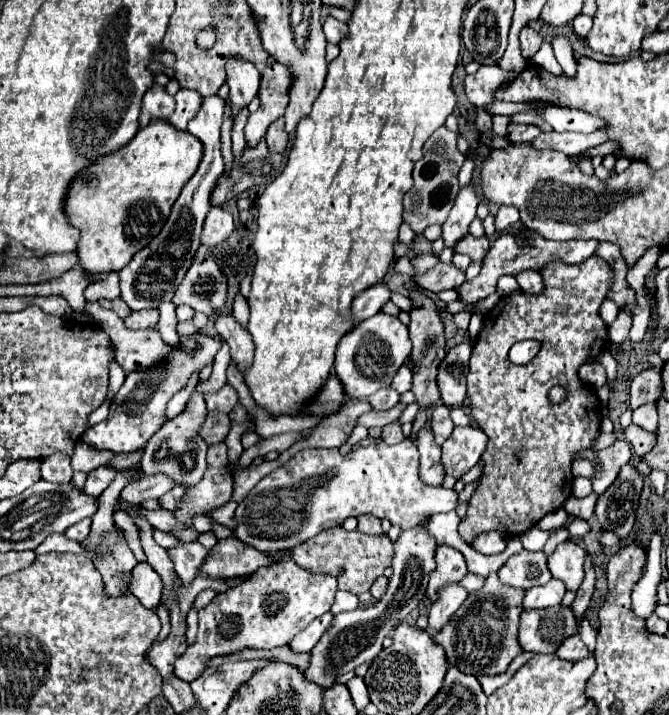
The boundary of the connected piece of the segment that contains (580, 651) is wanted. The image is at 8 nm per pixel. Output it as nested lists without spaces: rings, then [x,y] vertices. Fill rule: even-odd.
[[[574,635],[574,637],[566,639],[566,641],[560,645],[560,649],[556,651],[556,655],[558,655],[560,659],[564,659],[564,661],[576,663],[576,661],[580,661],[580,659],[584,659],[584,657],[588,655],[588,649],[586,649],[584,641],[582,641],[578,635]]]

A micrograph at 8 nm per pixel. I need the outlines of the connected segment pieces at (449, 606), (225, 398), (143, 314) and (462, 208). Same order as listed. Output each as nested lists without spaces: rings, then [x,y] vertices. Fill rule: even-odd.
[[[448,583],[448,587],[440,587],[440,595],[436,599],[436,603],[432,603],[430,607],[430,631],[440,631],[450,617],[454,615],[454,611],[464,603],[466,599],[466,589],[460,583]]]
[[[228,383],[216,391],[216,393],[206,393],[204,395],[206,399],[206,405],[208,409],[218,409],[218,411],[224,411],[224,413],[230,413],[234,409],[234,405],[238,403],[238,393],[234,387],[230,387]]]
[[[136,311],[130,313],[130,317],[126,317],[124,323],[130,329],[144,329],[144,327],[156,327],[158,319],[160,319],[158,311]]]
[[[472,183],[460,189],[450,215],[446,223],[442,225],[444,229],[442,237],[444,237],[446,247],[454,247],[454,243],[468,233],[468,223],[472,223],[472,219],[476,217],[478,203],[480,203],[480,197],[476,195],[476,187]]]

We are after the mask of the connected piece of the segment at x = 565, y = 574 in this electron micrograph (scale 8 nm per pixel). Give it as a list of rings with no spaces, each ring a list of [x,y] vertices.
[[[572,539],[560,543],[552,555],[548,555],[548,569],[552,577],[562,579],[568,591],[578,591],[584,579],[586,551]]]

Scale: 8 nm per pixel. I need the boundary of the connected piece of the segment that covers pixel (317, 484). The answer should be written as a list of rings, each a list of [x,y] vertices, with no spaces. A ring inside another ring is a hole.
[[[410,439],[398,445],[380,443],[370,447],[358,447],[346,455],[342,455],[338,449],[302,449],[296,455],[292,455],[290,461],[286,461],[282,467],[266,475],[238,505],[236,537],[246,545],[264,553],[290,551],[296,545],[312,539],[320,531],[342,525],[344,519],[348,517],[360,517],[368,513],[378,519],[388,519],[392,525],[398,525],[400,529],[412,529],[424,517],[452,511],[456,509],[456,505],[458,505],[456,491],[442,487],[428,487],[418,479],[418,449]]]

